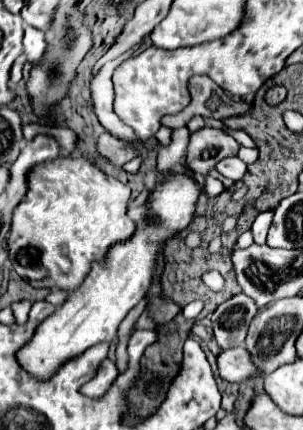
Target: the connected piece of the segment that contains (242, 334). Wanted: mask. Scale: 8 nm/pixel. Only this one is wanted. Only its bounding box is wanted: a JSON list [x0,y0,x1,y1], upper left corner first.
[211,294,257,350]

